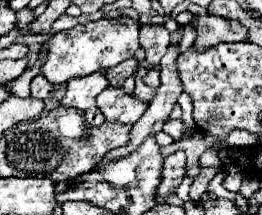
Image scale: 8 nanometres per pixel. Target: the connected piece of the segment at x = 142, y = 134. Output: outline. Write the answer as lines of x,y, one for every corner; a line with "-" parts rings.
181,28
177,32
173,32
171,36
173,36
171,46
169,46
167,54
163,56
163,60
159,64
161,86
157,88
155,98
149,102
149,106
147,106
145,114
141,116
141,120
137,124
133,124
133,128
129,132
129,142
123,148
113,148
111,152
107,152
103,156
103,162
115,162
115,160
135,152
143,144
145,138
155,136
161,130
161,126
165,124
165,120
171,114
173,106
177,104
177,98
183,92
181,80
179,80
179,74
177,74
177,68
175,68
175,60
181,54
179,48
177,48
179,40
181,40

